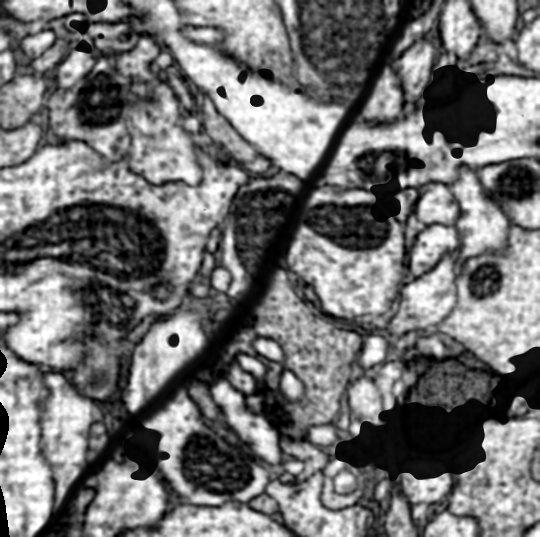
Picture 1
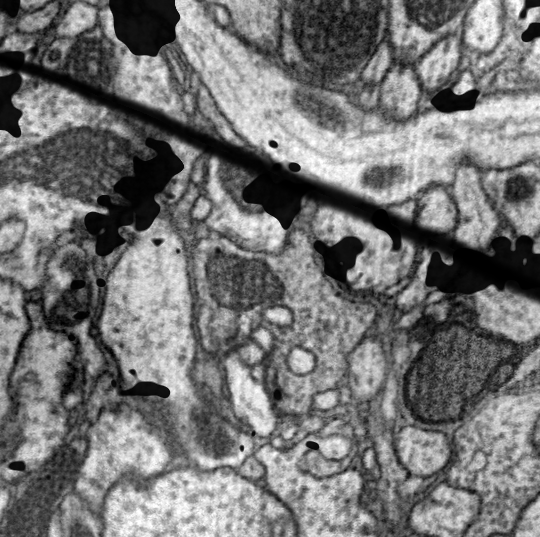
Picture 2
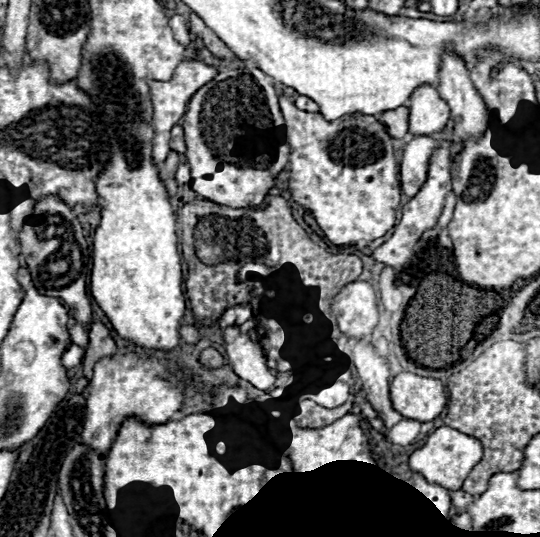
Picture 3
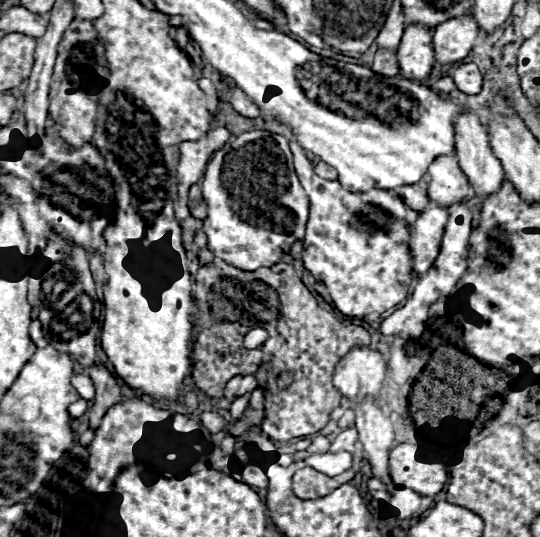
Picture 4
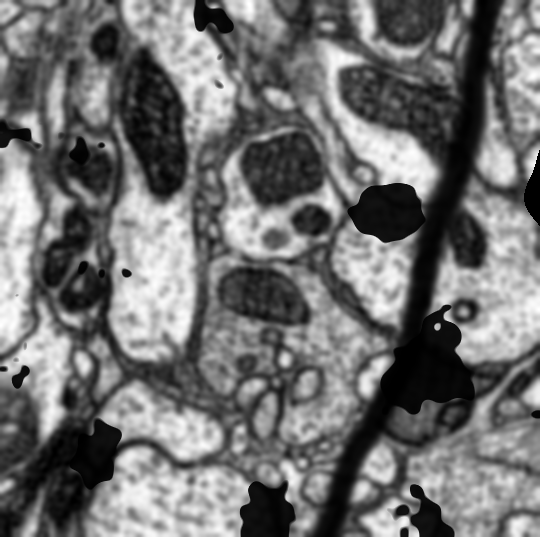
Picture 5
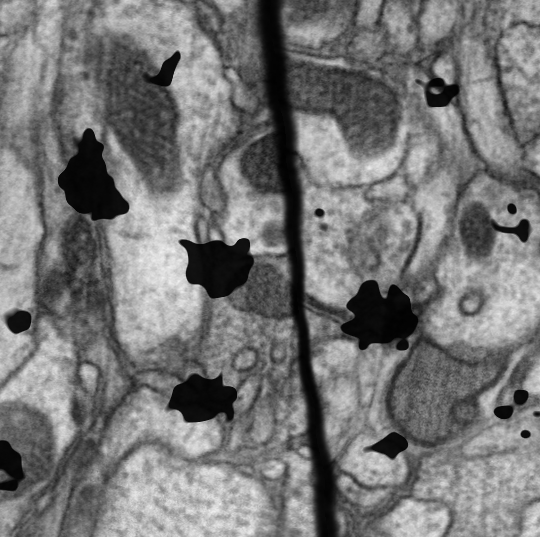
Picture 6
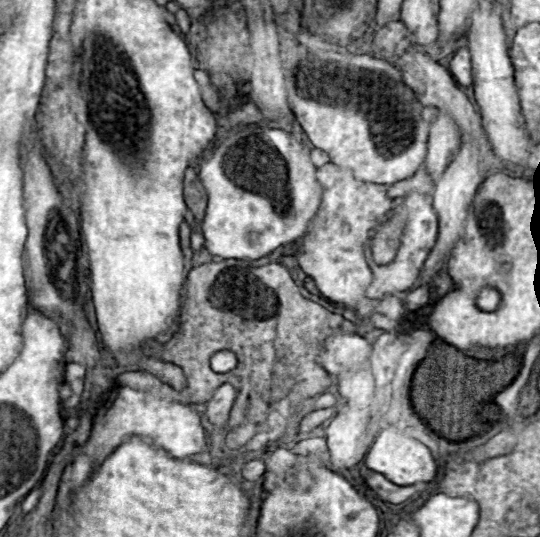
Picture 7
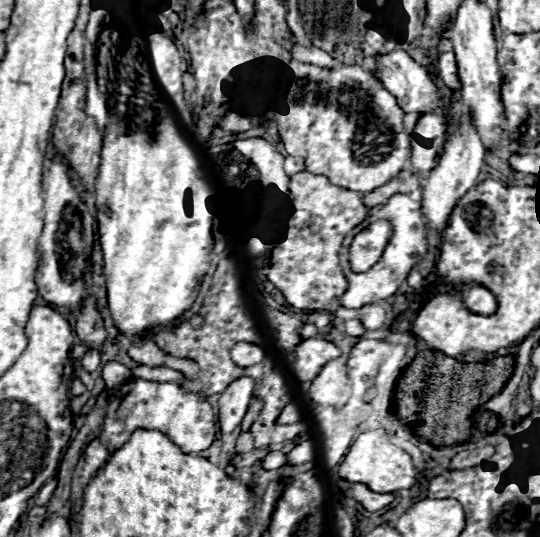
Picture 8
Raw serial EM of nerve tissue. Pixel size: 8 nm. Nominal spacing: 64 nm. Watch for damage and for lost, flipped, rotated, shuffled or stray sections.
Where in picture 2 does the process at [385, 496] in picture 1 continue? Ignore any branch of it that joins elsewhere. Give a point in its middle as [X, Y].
[370, 461]

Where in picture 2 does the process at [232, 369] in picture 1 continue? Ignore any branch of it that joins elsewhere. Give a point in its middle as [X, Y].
[253, 354]

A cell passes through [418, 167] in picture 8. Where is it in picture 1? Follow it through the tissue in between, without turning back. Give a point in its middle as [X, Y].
[438, 207]

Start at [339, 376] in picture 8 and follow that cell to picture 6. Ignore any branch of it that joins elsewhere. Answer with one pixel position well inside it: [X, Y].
[342, 395]

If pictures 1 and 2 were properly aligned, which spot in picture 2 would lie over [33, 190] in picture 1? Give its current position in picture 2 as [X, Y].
[32, 116]

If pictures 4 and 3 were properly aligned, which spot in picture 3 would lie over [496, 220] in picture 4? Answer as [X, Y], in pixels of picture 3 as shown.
[478, 141]

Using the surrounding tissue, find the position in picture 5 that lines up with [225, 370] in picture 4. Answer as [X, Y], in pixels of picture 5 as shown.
[239, 364]

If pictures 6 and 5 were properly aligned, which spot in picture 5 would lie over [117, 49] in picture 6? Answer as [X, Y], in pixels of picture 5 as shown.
[129, 39]

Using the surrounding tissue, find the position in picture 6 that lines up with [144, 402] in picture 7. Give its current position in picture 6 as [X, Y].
[161, 401]

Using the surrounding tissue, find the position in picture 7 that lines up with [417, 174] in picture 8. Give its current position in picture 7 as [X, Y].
[431, 169]

